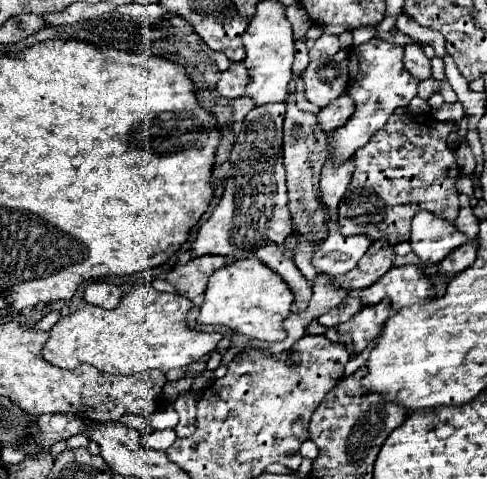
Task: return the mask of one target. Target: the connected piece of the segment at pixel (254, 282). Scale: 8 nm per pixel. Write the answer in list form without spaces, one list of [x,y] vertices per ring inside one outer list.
[[[250,256],[244,260],[236,260],[234,264],[224,266],[210,276],[198,314],[198,324],[226,326],[248,338],[278,342],[286,336],[286,332],[282,330],[282,320],[290,314],[292,302],[294,296],[284,280],[260,260]]]

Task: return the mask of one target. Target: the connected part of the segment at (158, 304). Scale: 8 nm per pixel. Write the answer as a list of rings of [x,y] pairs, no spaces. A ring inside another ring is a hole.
[[[134,286],[122,296],[114,310],[86,304],[82,310],[62,316],[50,330],[50,338],[42,348],[42,358],[58,368],[76,368],[88,362],[106,374],[186,368],[210,354],[222,340],[222,334],[200,334],[188,328],[186,312],[192,306],[194,302],[180,294],[164,294],[152,286]]]

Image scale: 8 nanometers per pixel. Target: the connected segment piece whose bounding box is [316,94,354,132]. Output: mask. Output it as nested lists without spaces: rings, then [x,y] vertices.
[[[340,96],[338,100],[334,100],[334,104],[328,104],[326,108],[320,108],[320,112],[316,114],[318,116],[318,126],[324,130],[324,132],[330,132],[332,128],[338,128],[342,126],[350,114],[354,112],[354,102],[350,96]]]

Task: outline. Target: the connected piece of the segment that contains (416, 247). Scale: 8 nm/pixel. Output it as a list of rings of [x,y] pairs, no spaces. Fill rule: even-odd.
[[[418,212],[412,220],[410,246],[424,266],[434,266],[444,260],[454,248],[466,244],[468,238],[454,224],[430,214]]]

